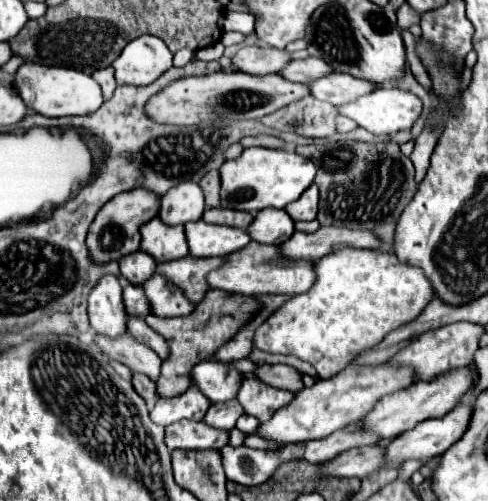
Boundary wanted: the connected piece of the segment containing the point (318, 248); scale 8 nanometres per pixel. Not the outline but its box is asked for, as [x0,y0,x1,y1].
[282,227,382,261]

